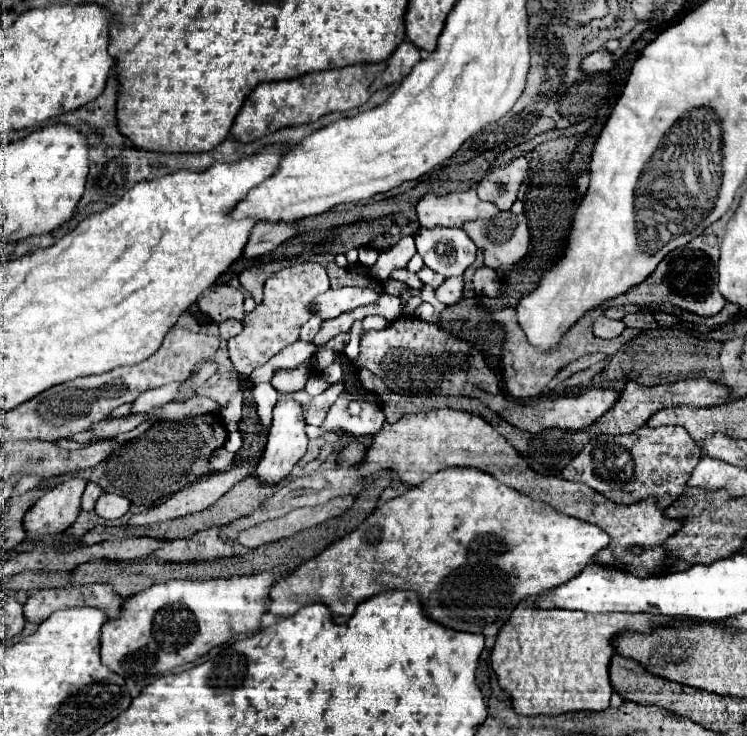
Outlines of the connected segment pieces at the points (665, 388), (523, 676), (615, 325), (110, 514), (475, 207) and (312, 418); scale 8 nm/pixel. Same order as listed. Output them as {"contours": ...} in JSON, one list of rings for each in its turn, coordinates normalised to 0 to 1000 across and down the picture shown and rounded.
{"contours":[[[[922,515],[922,518],[906,518],[898,523],[882,523],[882,526],[861,526],[853,520],[839,520],[829,545],[805,567],[805,588],[807,591],[834,591],[834,588],[847,588],[850,583],[861,580],[866,569],[893,553],[957,553],[965,548],[973,548],[979,531],[971,523],[963,523],[949,515]]],[[[714,814],[697,817],[692,827],[684,833],[684,844],[673,849],[665,863],[665,874],[657,890],[657,906],[668,923],[671,936],[684,950],[684,961],[689,969],[703,974],[719,971],[751,971],[762,966],[810,966],[818,950],[818,928],[815,928],[815,898],[821,893],[818,865],[826,857],[866,857],[880,852],[882,846],[893,849],[901,841],[882,838],[882,836],[839,836],[839,833],[780,833],[780,830],[756,830],[740,827],[730,830],[716,825]]],[[[802,431],[802,436],[797,436],[797,442],[794,442],[797,455],[805,458],[805,461],[829,458],[829,452],[834,452],[834,447],[837,447],[834,436],[821,436],[821,433],[813,433],[813,431]]],[[[138,670],[130,678],[127,694],[138,705],[159,705],[173,694],[173,681],[162,673],[154,673],[154,670]]],[[[636,254],[596,268],[585,268],[574,262],[558,279],[561,303],[566,311],[617,308],[622,300],[657,298],[665,289],[668,284],[663,279],[641,273]]],[[[459,518],[446,520],[435,534],[422,538],[414,550],[407,552],[407,568],[412,577],[427,580],[432,575],[440,553],[451,545],[456,529],[459,529]]]]}

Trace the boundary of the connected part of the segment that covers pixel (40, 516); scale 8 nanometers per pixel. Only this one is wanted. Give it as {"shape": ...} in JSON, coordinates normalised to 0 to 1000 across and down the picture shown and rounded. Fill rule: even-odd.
{"shape":[[[92,651],[74,664],[66,664],[31,702],[31,716],[39,724],[84,724],[106,700],[114,651]]]}

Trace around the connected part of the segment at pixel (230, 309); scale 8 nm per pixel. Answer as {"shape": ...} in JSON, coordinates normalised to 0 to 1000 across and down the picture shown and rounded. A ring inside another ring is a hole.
{"shape":[[[293,387],[274,398],[264,409],[266,420],[277,425],[285,436],[296,439],[304,433],[325,436],[325,398],[309,387]]]}

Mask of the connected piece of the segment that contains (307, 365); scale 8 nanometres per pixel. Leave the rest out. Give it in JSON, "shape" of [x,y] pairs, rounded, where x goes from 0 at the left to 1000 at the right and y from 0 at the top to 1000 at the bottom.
{"shape":[[[411,488],[408,493],[403,493],[400,499],[390,501],[390,504],[373,504],[365,510],[363,523],[373,531],[373,534],[384,534],[384,531],[403,531],[414,515],[416,507],[416,488]]]}

